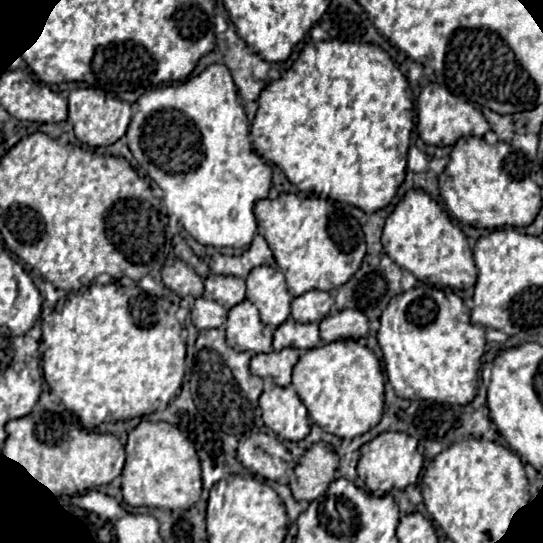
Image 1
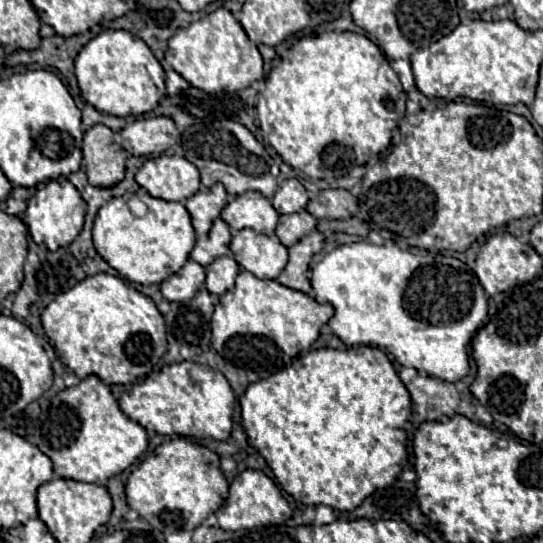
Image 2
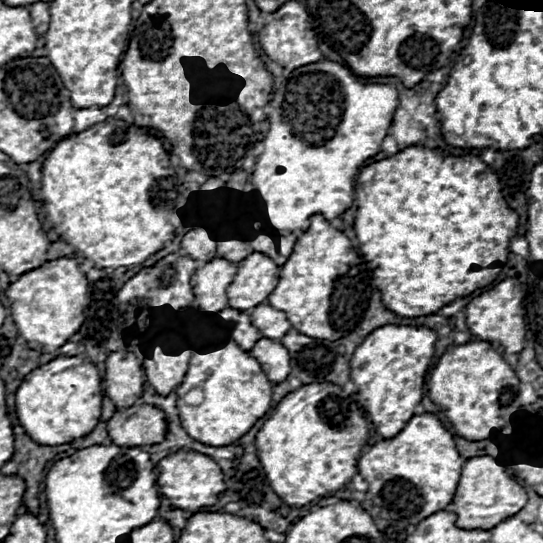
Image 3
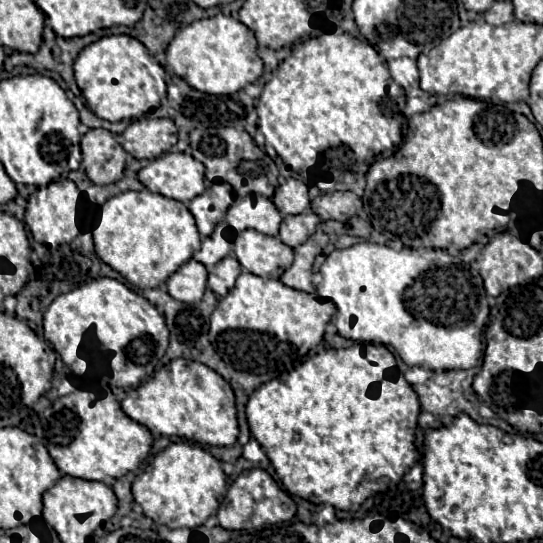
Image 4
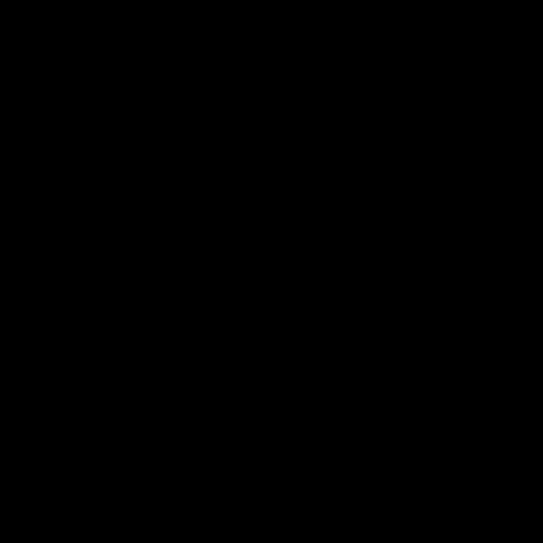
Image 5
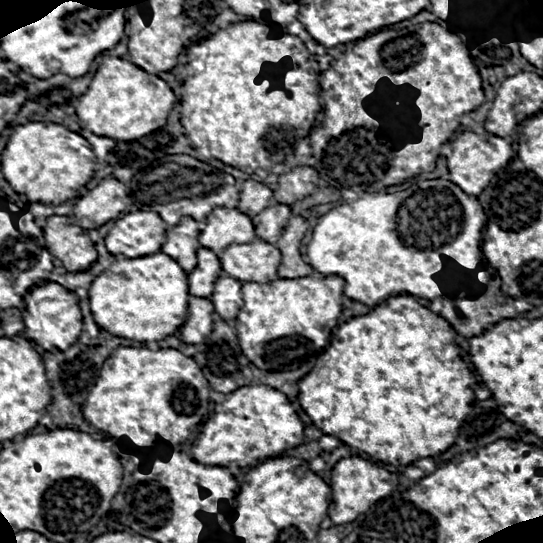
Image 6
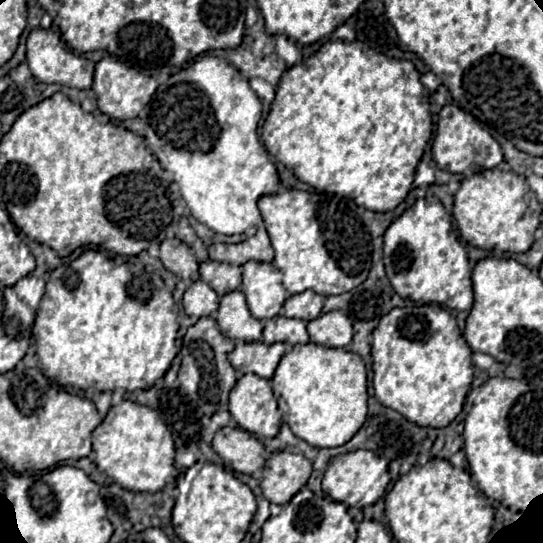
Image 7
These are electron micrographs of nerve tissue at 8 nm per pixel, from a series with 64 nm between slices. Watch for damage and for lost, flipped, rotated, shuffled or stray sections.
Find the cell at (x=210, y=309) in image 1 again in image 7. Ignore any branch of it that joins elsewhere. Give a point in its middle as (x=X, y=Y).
(x=200, y=299)

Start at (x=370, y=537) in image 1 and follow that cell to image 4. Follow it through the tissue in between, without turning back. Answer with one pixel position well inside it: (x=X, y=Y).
(x=27, y=124)

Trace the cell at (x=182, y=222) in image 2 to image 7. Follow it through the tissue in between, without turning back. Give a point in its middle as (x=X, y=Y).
(x=321, y=391)

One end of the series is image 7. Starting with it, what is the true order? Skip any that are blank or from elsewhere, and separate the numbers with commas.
7, 4, 3, 2, 6, 1

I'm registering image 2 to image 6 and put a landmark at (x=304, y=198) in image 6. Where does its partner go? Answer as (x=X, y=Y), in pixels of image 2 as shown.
(x=333, y=220)

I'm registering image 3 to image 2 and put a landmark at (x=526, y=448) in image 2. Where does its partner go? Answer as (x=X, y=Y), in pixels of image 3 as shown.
(x=476, y=38)

